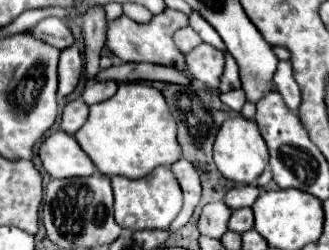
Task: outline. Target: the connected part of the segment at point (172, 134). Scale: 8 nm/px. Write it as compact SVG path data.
M125 82L119 84L119 90L115 96L101 104L93 104L89 108L89 118L85 126L75 134L77 144L81 150L91 158L95 168L101 174L107 176L129 176L129 178L143 178L157 166L169 166L181 158L181 148L177 144L177 126L169 112L169 106L163 98L163 94L145 84L145 82Z

